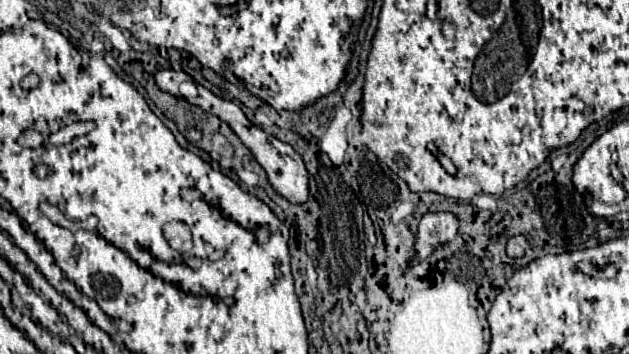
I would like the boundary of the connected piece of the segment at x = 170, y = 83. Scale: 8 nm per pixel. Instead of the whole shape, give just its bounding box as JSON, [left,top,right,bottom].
[156,70,190,96]

